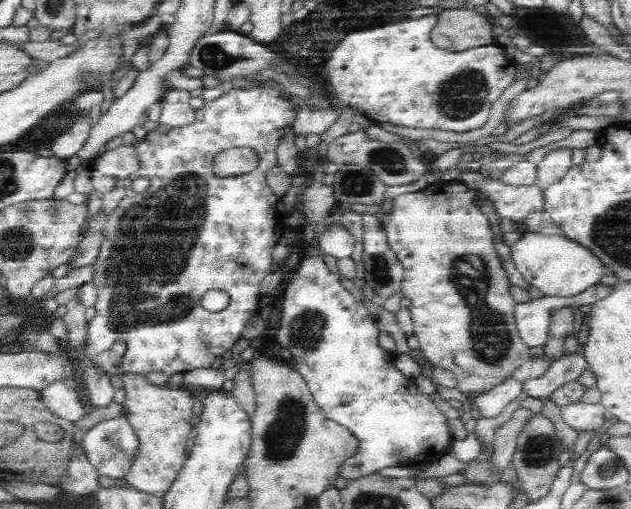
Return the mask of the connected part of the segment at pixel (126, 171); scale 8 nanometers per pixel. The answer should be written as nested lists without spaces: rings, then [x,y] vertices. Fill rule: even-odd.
[[[114,142],[96,160],[95,168],[115,179],[128,179],[139,167],[136,149]]]

